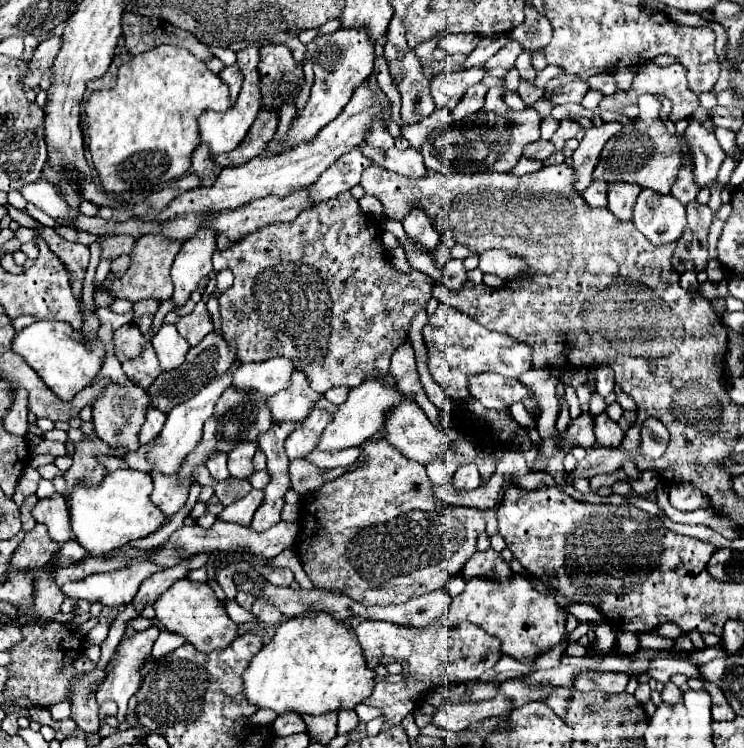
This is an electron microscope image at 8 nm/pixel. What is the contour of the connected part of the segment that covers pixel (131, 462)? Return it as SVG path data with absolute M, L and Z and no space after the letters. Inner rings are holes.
M142 446L142 448L138 448L136 452L128 452L128 454L118 456L118 458L122 458L130 468L136 468L136 470L148 472L148 464L146 464L144 454L148 454L148 446Z

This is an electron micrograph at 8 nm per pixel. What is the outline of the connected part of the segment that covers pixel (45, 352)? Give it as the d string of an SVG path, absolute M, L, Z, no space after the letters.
M38 320L22 328L14 336L12 352L22 356L34 368L34 372L44 380L44 384L64 402L72 400L84 386L92 382L92 378L102 368L102 358L104 358L102 342L98 340L86 342L80 332L56 320Z

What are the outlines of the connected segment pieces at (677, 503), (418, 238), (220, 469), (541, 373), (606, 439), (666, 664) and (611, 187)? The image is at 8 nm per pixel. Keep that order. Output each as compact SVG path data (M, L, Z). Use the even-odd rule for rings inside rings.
M672 484L670 486L670 504L676 510L682 512L692 512L698 508L708 508L708 498L704 498L704 494L700 490L696 490L696 486L692 484Z
M412 210L412 214L408 214L408 218L404 218L402 222L406 234L420 246L424 246L428 252L434 252L440 244L440 236L438 232L430 226L428 216L422 210Z
M220 452L212 454L212 458L208 458L206 466L208 466L208 470L210 470L210 476L212 476L216 482L224 482L224 480L230 478L228 468L226 468L226 454L220 454Z
M528 370L522 376L518 376L522 384L526 384L534 394L542 408L542 414L538 418L538 430L544 438L542 442L542 456L552 458L556 452L556 438L558 432L554 428L556 424L556 374L552 370Z
M606 414L596 416L594 434L596 434L596 442L600 446L604 446L604 448L616 448L622 442L622 438L624 438L622 428L614 420L610 420Z
M672 658L672 660L650 660L646 674L650 674L654 680L658 680L662 684L668 684L674 674L684 674L688 678L700 678L700 674L696 674L696 670L698 668L694 664Z
M608 184L608 210L618 220L630 222L640 190L636 184Z

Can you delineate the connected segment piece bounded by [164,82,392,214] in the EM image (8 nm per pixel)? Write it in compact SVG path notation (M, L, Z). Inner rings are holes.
M368 82L356 88L352 94L348 106L342 110L342 114L332 120L324 130L308 142L308 146L300 146L300 150L290 150L288 154L280 154L280 158L260 158L246 162L244 166L222 170L216 182L210 188L194 188L180 194L164 214L186 214L188 210L228 210L232 206L242 206L244 202L250 202L252 198L264 198L264 196L288 196L296 190L302 190L316 182L316 178L342 154L350 152L354 146L360 146L366 134L372 130L374 120L378 118L384 126L392 120L390 116L392 104L380 102L376 98L376 92Z

